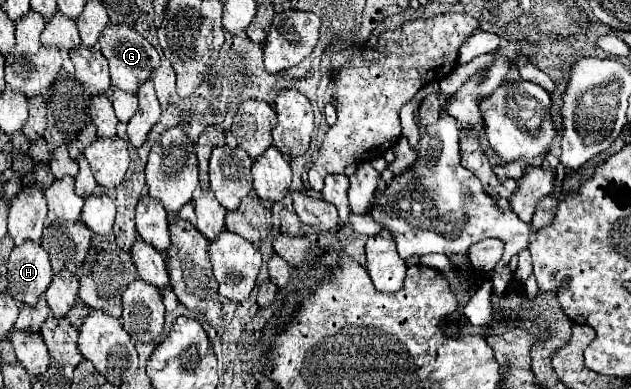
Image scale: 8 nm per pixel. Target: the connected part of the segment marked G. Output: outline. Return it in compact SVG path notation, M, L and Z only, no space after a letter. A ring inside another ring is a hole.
M108 25L100 33L98 43L100 43L102 55L108 59L108 65L110 65L110 79L118 89L136 93L138 85L142 85L142 81L146 81L146 77L152 77L154 69L158 67L160 59L158 59L156 47L152 47L142 35L138 35L128 25Z

